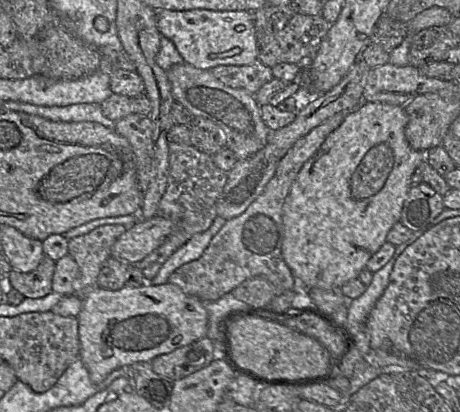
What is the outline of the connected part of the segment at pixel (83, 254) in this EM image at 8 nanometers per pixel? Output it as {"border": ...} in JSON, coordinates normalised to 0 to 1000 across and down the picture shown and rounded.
{"border":[[[224,546],[150,583],[148,617],[159,624],[174,655],[170,697],[161,711],[172,723],[217,699],[211,675],[220,648],[241,624],[243,597],[274,556],[267,546]]]}

